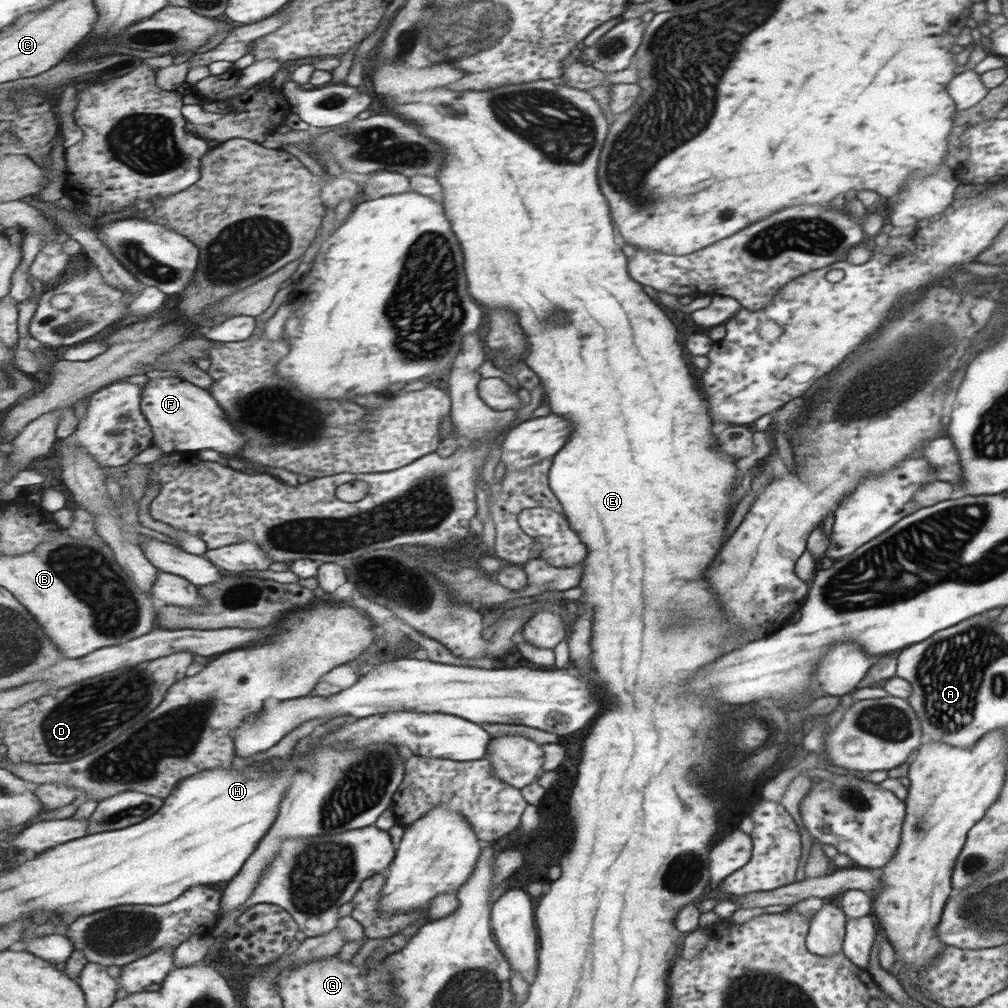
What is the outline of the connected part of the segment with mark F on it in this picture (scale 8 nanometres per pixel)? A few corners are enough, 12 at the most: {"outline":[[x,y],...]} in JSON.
{"outline":[[149,379],[142,410],[163,454],[237,454],[245,437],[206,388]]}

